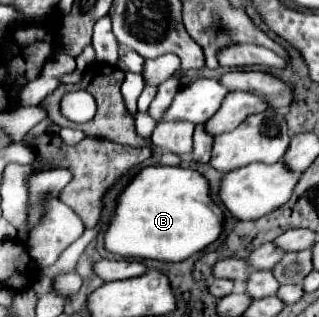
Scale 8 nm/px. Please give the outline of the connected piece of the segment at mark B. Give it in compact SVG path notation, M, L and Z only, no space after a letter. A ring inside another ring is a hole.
M145 166L141 168L133 180L125 186L125 190L117 196L115 210L107 220L105 230L105 250L111 254L119 254L123 258L135 260L163 260L163 262L181 262L205 246L213 244L223 228L223 210L211 200L207 180L193 168L171 168L171 166Z

